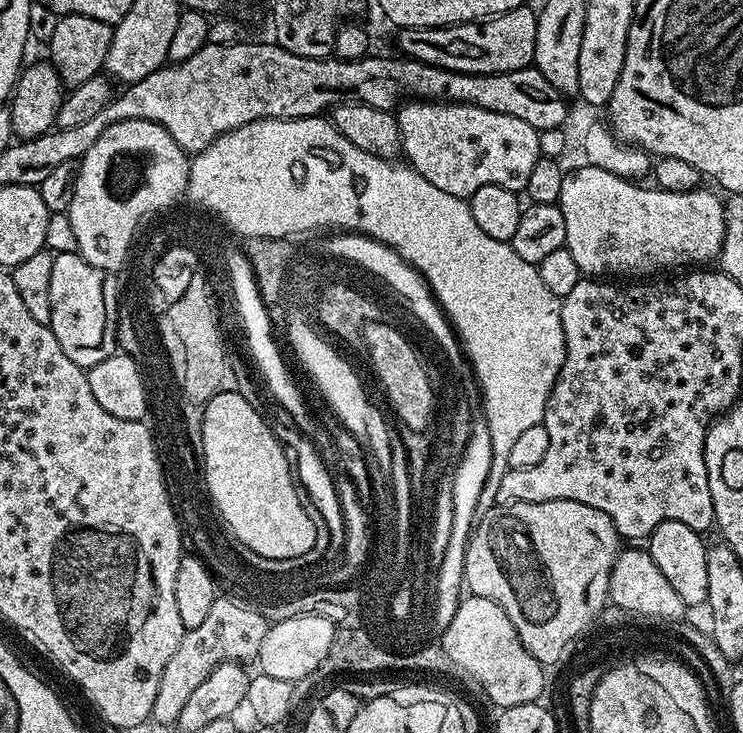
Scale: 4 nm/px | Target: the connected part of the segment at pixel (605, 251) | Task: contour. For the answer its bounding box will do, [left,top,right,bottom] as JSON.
[558,163,726,278]

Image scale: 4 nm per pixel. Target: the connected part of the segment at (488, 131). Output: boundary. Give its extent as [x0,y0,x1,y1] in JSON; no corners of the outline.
[395,98,541,198]

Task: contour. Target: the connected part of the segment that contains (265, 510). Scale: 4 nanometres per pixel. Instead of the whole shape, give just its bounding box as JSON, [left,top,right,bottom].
[202,392,316,561]

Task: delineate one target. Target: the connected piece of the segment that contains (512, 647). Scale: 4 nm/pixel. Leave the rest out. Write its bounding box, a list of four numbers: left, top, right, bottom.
[442,595,545,709]

